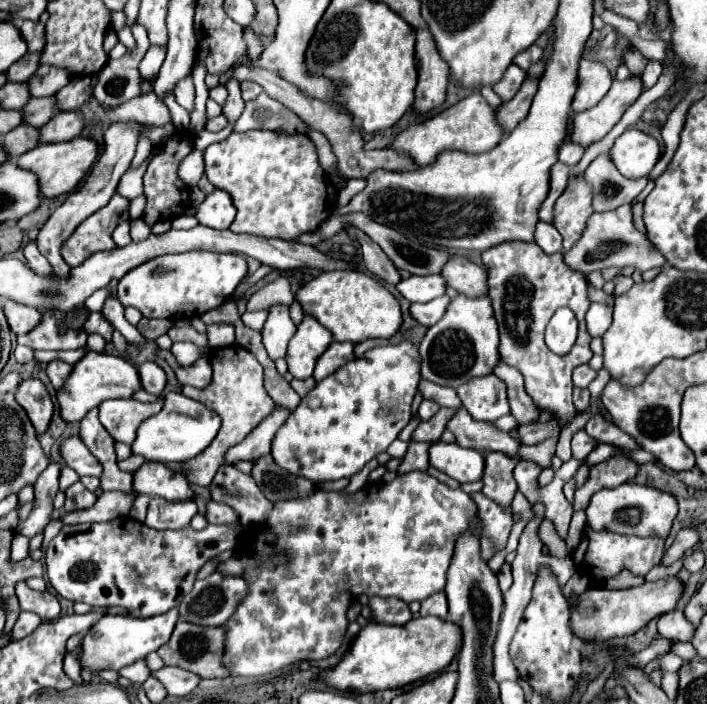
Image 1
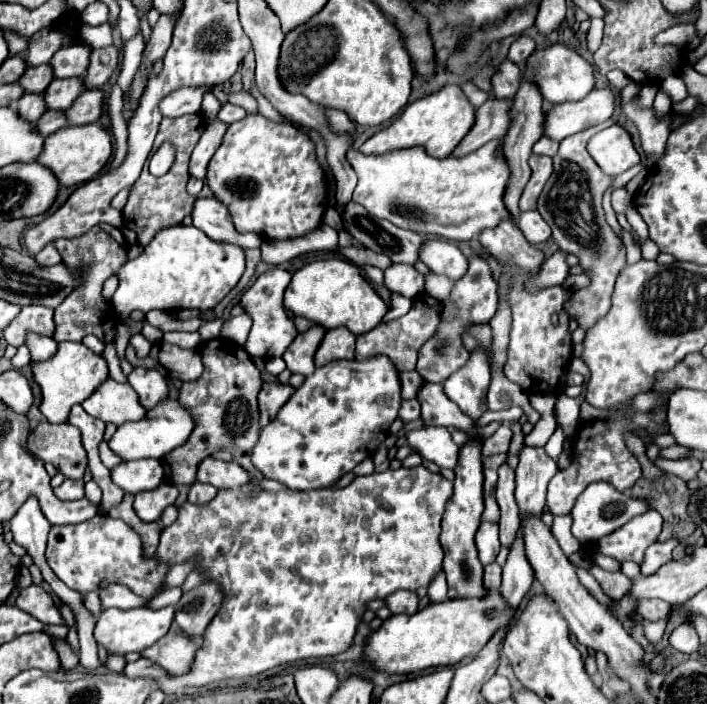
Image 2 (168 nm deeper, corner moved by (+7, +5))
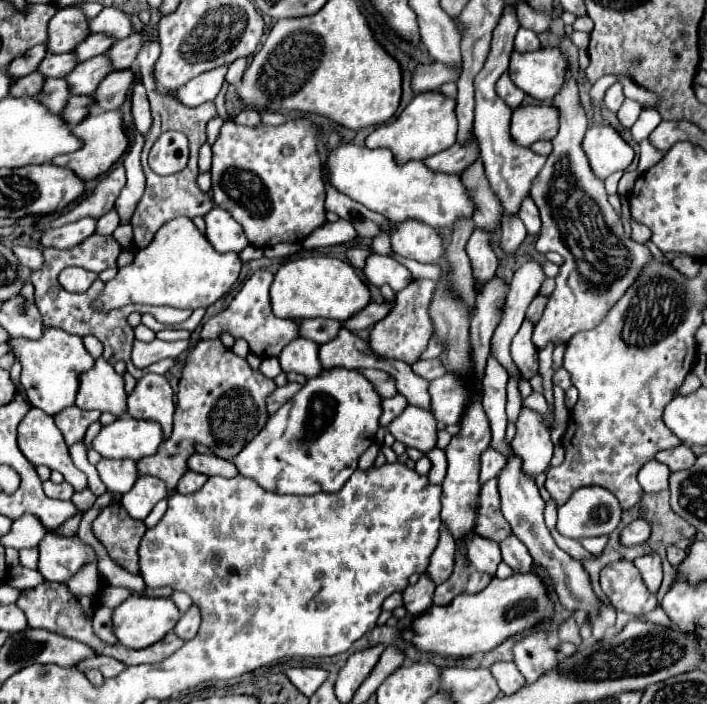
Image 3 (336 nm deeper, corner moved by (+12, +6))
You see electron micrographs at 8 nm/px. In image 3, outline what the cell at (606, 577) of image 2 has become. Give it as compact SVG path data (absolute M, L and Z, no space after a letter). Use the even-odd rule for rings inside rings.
M616 560L600 572L602 592L616 610L642 616L658 606L658 600L648 592L638 568L630 560Z

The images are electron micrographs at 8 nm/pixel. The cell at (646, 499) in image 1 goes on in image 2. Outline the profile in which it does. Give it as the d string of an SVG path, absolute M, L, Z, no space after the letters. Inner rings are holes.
M595 481L577 497L577 503L571 511L571 517L573 517L571 531L581 543L593 543L599 537L613 533L615 529L619 529L621 525L625 525L627 521L631 521L633 517L645 511L649 511L649 505L645 505L645 501L639 501L639 497L625 495L605 481Z

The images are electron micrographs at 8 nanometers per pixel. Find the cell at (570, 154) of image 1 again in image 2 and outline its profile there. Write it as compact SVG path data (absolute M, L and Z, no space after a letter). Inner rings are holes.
M541 137L535 145L533 145L533 153L539 153L539 155L549 155L549 157L555 157L557 153L557 141L551 141L549 137Z

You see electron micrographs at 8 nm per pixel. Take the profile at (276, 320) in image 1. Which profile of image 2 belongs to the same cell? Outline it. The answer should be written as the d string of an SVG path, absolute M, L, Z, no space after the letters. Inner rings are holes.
M269 269L257 277L257 281L243 292L241 305L245 311L253 317L253 327L249 333L247 341L247 351L251 357L261 357L261 359L271 359L271 357L281 357L289 343L297 337L297 329L293 321L287 317L283 309L283 291L287 289L291 281L291 273L287 269Z

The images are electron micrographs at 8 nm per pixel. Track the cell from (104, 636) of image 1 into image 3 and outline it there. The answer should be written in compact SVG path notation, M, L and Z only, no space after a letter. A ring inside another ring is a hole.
M132 594L126 602L122 602L114 610L112 622L114 622L114 634L118 636L120 644L124 644L126 648L140 650L162 640L176 626L178 618L180 618L180 612L170 598L152 598L152 596Z

